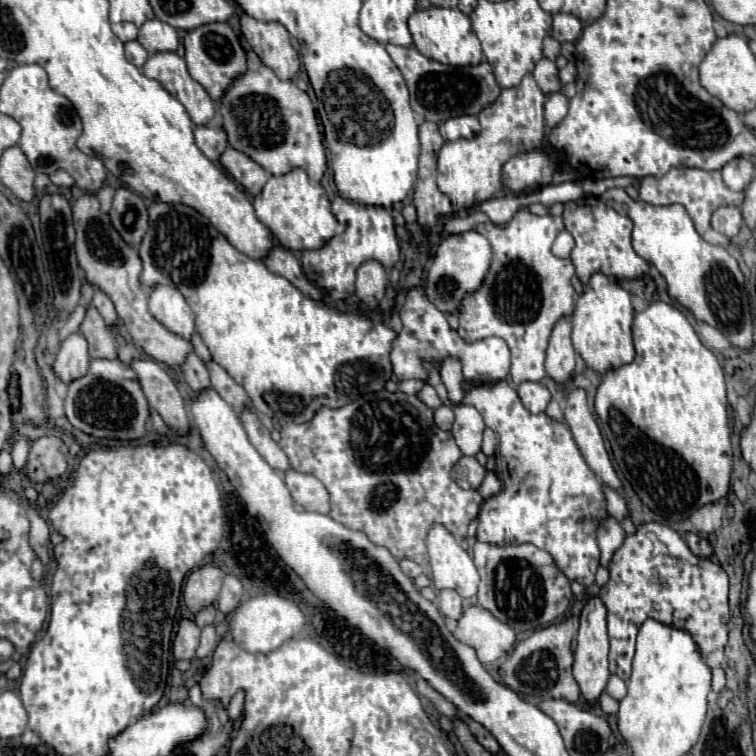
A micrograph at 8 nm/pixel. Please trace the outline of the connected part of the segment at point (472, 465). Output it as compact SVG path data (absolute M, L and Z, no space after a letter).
M461 457L451 469L451 477L463 489L479 489L485 477L485 467L481 467L475 457Z

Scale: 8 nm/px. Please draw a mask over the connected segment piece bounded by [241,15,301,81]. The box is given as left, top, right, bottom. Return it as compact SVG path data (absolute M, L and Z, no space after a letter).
M249 15L241 17L241 31L259 59L273 69L281 81L293 79L301 69L299 53L291 45L291 37L281 23L263 23Z

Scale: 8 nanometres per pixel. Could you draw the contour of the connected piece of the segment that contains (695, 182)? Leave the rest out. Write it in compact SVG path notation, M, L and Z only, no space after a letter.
M691 167L671 169L661 179L655 179L655 177L641 179L639 197L641 197L641 201L651 203L651 205L675 205L675 203L683 205L687 209L689 217L693 219L699 235L703 235L709 229L711 215L715 209L727 207L727 205L739 207L743 203L743 193L735 193L735 191L727 189L719 171L703 171L703 169L691 169Z

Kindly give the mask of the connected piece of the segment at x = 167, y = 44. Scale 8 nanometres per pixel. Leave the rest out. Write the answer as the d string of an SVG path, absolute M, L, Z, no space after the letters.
M151 19L147 23L143 23L143 27L139 29L139 37L137 41L153 55L159 51L177 51L179 47L179 35L177 29L171 27L169 23L163 23L159 19Z

